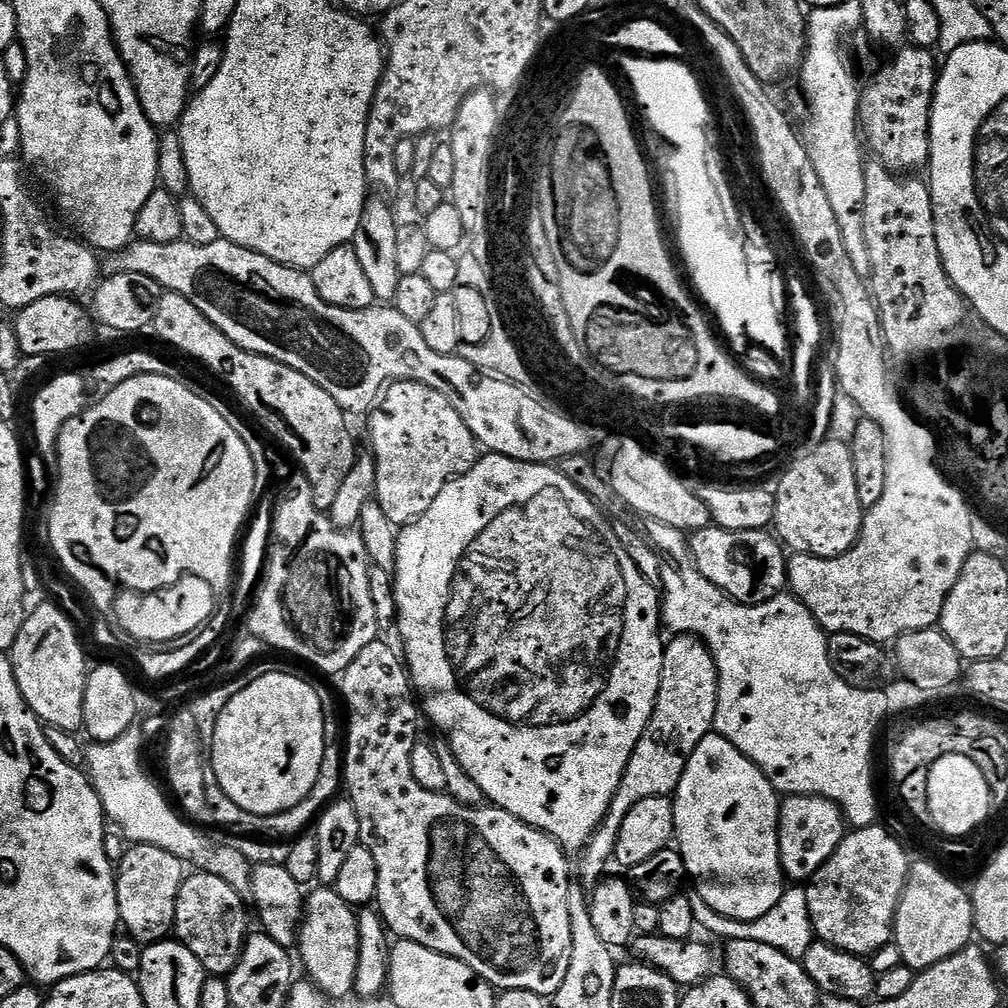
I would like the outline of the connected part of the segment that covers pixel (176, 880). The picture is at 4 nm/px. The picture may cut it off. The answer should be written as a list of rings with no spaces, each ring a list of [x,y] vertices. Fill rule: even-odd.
[[[132,844],[118,862],[116,897],[123,931],[141,946],[155,944],[173,931],[174,906],[186,875],[185,861],[149,844]]]

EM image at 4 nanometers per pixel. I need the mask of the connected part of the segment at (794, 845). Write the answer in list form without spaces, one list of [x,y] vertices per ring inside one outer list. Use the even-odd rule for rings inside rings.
[[[790,796],[780,805],[778,850],[785,877],[789,881],[811,881],[812,877],[843,841],[846,821],[843,812],[834,803],[821,796]]]

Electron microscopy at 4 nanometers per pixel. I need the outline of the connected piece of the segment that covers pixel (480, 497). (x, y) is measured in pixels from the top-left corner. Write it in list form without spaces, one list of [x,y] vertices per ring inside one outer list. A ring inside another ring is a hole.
[[[484,454],[468,472],[449,480],[436,495],[432,505],[416,520],[403,525],[396,537],[396,566],[392,590],[394,628],[395,631],[400,631],[400,640],[404,643],[402,659],[408,670],[408,679],[422,708],[424,704],[424,712],[428,715],[429,722],[440,731],[438,733],[447,741],[454,758],[466,774],[476,781],[489,805],[506,810],[506,814],[514,814],[514,818],[546,833],[568,854],[583,852],[589,838],[596,833],[596,827],[608,812],[608,804],[622,782],[622,774],[630,762],[630,754],[634,754],[634,746],[638,746],[638,738],[642,738],[652,717],[664,661],[666,640],[665,637],[660,637],[662,593],[657,585],[651,584],[640,574],[640,570],[626,553],[613,547],[610,528],[608,524],[606,526],[605,521],[607,522],[607,519],[600,505],[581,488],[574,486],[570,478],[561,474],[559,467],[552,464],[527,464],[509,456]],[[548,492],[552,492],[552,496],[560,496],[561,503],[564,503],[568,512],[574,514],[578,523],[583,524],[592,536],[596,536],[596,540],[600,540],[600,548],[604,548],[604,552],[608,552],[608,556],[616,560],[616,572],[620,572],[620,584],[624,584],[624,596],[620,596],[622,632],[616,632],[617,643],[612,644],[612,652],[608,652],[608,660],[612,666],[604,664],[609,673],[604,681],[602,694],[585,710],[582,718],[565,724],[533,728],[530,724],[512,724],[490,714],[464,691],[447,656],[445,608],[449,596],[452,595],[456,568],[474,538],[478,538],[478,534],[482,534],[482,530],[486,530],[486,526],[490,526],[490,522],[494,522],[498,516],[506,516],[506,512],[516,512],[516,508],[528,508],[528,504],[532,504],[536,496],[548,496]]]

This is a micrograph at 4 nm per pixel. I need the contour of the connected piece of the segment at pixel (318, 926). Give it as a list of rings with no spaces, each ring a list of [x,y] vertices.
[[[320,886],[317,892],[307,893],[302,908],[302,919],[298,929],[298,949],[304,963],[307,979],[311,980],[325,996],[352,996],[356,986],[358,970],[358,912],[353,905],[338,898],[335,887]]]

